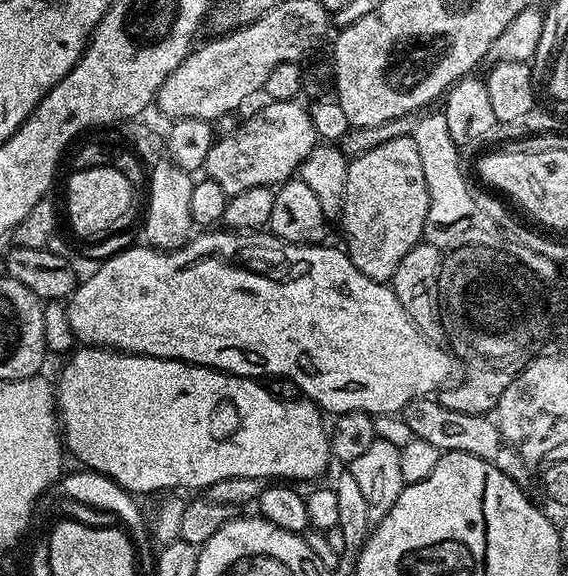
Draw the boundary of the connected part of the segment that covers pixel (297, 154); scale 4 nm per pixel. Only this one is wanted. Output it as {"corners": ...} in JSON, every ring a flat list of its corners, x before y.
{"corners":[[298,100,266,102,259,111,220,136,207,153,203,171,225,195,238,195,244,189,278,186,286,182,317,146,317,129]]}

